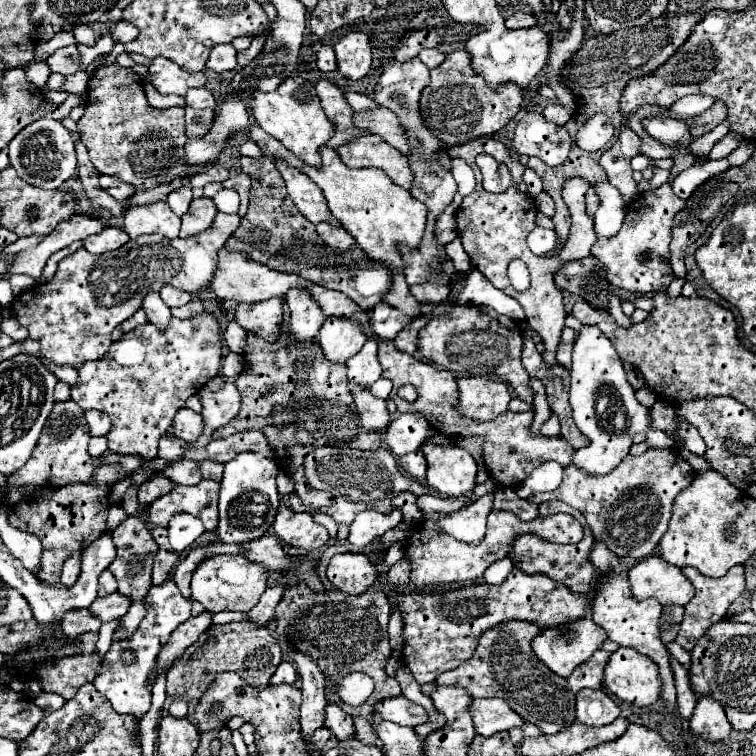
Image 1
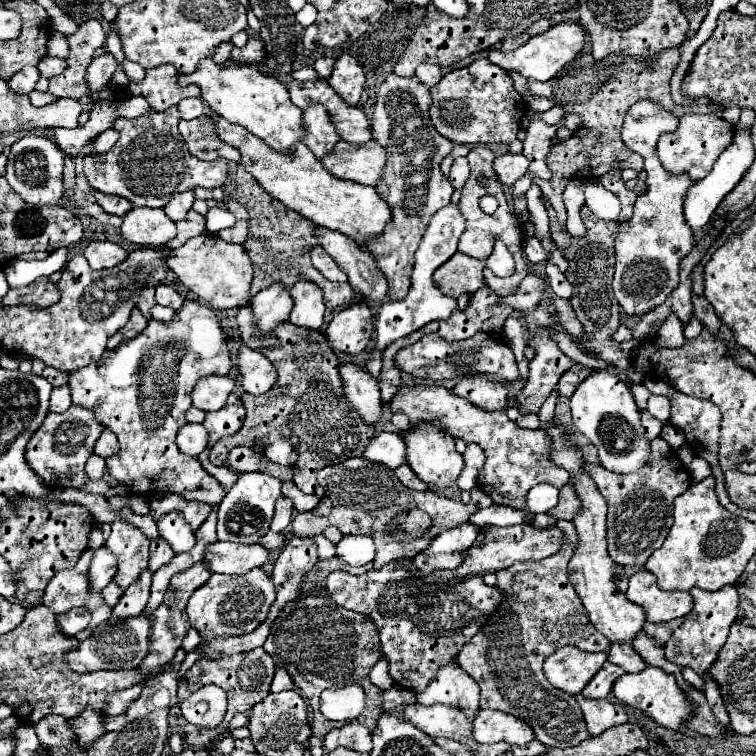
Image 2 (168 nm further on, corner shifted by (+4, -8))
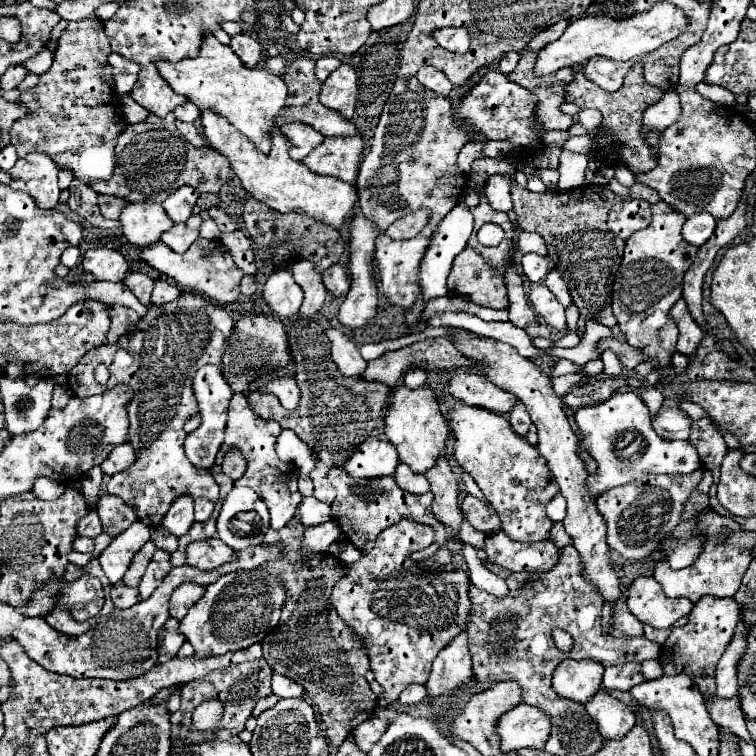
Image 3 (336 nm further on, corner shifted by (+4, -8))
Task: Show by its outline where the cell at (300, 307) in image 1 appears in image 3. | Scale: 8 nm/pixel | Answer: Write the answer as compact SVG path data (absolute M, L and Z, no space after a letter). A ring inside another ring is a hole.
M295 260L291 264L291 272L295 282L303 288L305 300L301 304L301 314L303 316L313 316L317 314L327 298L327 288L321 280L321 274L315 272L313 264L309 260Z

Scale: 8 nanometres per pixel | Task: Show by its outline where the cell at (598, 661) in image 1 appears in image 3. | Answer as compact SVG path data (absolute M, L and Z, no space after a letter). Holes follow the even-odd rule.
M621 664L621 666L607 666L603 674L601 688L603 690L629 690L631 686L643 682L645 678L639 672L639 664Z

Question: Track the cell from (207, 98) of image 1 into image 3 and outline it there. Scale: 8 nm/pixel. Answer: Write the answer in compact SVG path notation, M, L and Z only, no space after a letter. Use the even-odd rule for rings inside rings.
M185 102L185 104L177 106L173 112L175 112L177 120L183 120L183 122L195 122L201 116L201 110L193 102Z

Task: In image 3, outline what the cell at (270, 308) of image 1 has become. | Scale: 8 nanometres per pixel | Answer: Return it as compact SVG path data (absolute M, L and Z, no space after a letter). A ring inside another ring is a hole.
M283 268L267 278L263 300L279 318L291 318L299 312L299 306L303 302L303 290L293 282L291 272Z

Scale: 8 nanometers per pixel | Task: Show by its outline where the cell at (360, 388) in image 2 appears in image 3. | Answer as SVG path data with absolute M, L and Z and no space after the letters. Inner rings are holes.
M327 328L325 334L331 340L331 358L335 360L339 372L349 378L361 378L367 368L367 362L361 358L355 342L337 328Z

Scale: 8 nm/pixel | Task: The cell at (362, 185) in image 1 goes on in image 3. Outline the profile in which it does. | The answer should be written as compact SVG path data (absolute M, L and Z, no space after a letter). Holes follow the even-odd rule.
M207 110L201 112L201 124L203 134L207 136L209 144L229 158L233 172L241 178L243 188L263 204L271 206L279 212L299 212L303 216L315 218L327 226L333 226L335 230L341 230L341 226L351 222L351 214L355 212L357 204L357 188L353 184L341 182L337 178L319 176L311 172L307 166L303 166L301 160L293 160L289 156L291 142L287 136L283 136L281 130L275 130L273 146L267 154L259 152L255 144L243 136L235 126L231 126L225 118L219 118L215 112Z

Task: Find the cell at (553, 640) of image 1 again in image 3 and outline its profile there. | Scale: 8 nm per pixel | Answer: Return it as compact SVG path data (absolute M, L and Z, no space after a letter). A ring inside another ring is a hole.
M567 658L553 672L553 688L559 696L583 704L601 688L603 670L601 662Z

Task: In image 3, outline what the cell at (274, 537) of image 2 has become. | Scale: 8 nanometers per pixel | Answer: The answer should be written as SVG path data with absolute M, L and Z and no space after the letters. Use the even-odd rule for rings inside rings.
M293 518L283 530L269 530L261 542L261 546L275 546L279 542L279 546L283 546L283 554L279 560L269 560L257 570L265 570L271 576L281 576L281 582L287 588L281 620L261 642L263 658L275 672L295 680L305 688L305 698L317 708L327 740L333 746L339 746L357 724L373 716L377 696L371 692L369 682L365 680L369 670L367 648L359 636L353 634L349 626L345 626L343 618L339 618L329 600L333 586L345 572L345 564L331 554L311 554L305 562L301 562L301 532L303 524Z

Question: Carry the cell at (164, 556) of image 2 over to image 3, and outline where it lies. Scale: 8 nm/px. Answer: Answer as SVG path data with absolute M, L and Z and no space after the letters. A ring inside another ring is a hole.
M153 526L151 528L151 540L157 548L161 548L169 554L177 550L177 538L173 534L167 534L167 530L163 526Z

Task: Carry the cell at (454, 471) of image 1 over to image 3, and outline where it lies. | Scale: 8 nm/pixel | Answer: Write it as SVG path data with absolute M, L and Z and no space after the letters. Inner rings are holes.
M399 386L395 388L395 394L389 402L389 410L385 414L385 434L395 444L399 460L407 464L415 474L425 474L435 466L437 458L445 454L449 428L447 420L439 412L435 394L427 386L419 390L407 390L405 386Z

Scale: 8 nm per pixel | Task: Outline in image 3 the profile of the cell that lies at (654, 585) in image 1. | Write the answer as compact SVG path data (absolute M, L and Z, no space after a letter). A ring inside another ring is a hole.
M637 576L627 588L627 606L643 622L653 628L671 628L675 620L687 616L693 604L687 598L667 598L653 576Z

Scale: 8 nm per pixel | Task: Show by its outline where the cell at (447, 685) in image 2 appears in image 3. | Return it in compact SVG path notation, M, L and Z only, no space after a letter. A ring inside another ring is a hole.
M463 632L439 652L439 658L435 658L433 662L425 688L429 696L453 694L455 690L469 686L471 678L471 654L467 650L467 632Z

